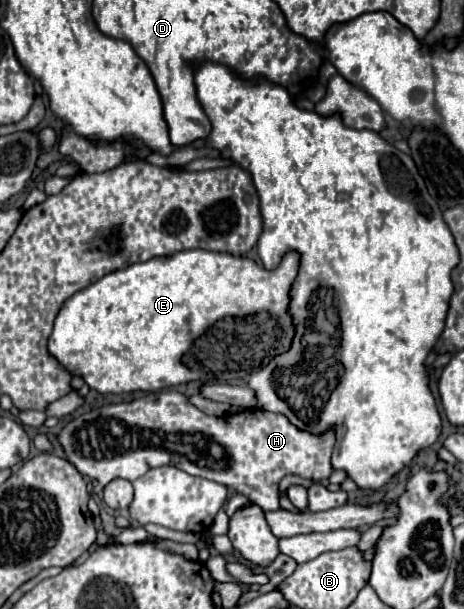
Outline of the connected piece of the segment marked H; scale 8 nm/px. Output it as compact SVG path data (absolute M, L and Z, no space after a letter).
M155 392L133 402L121 404L107 404L97 410L89 410L77 418L73 418L63 430L57 434L57 442L63 448L65 458L91 480L97 480L101 488L105 488L115 478L125 478L129 482L143 476L149 468L157 466L177 466L179 470L201 476L227 488L249 496L253 504L261 510L279 510L279 482L285 474L299 474L305 476L305 470L313 470L313 480L327 480L333 472L331 468L331 450L333 450L333 434L313 436L301 430L295 430L281 414L263 412L257 408L239 412L239 414L225 414L223 418L207 416L205 412L197 410L187 402L187 398L179 392Z

